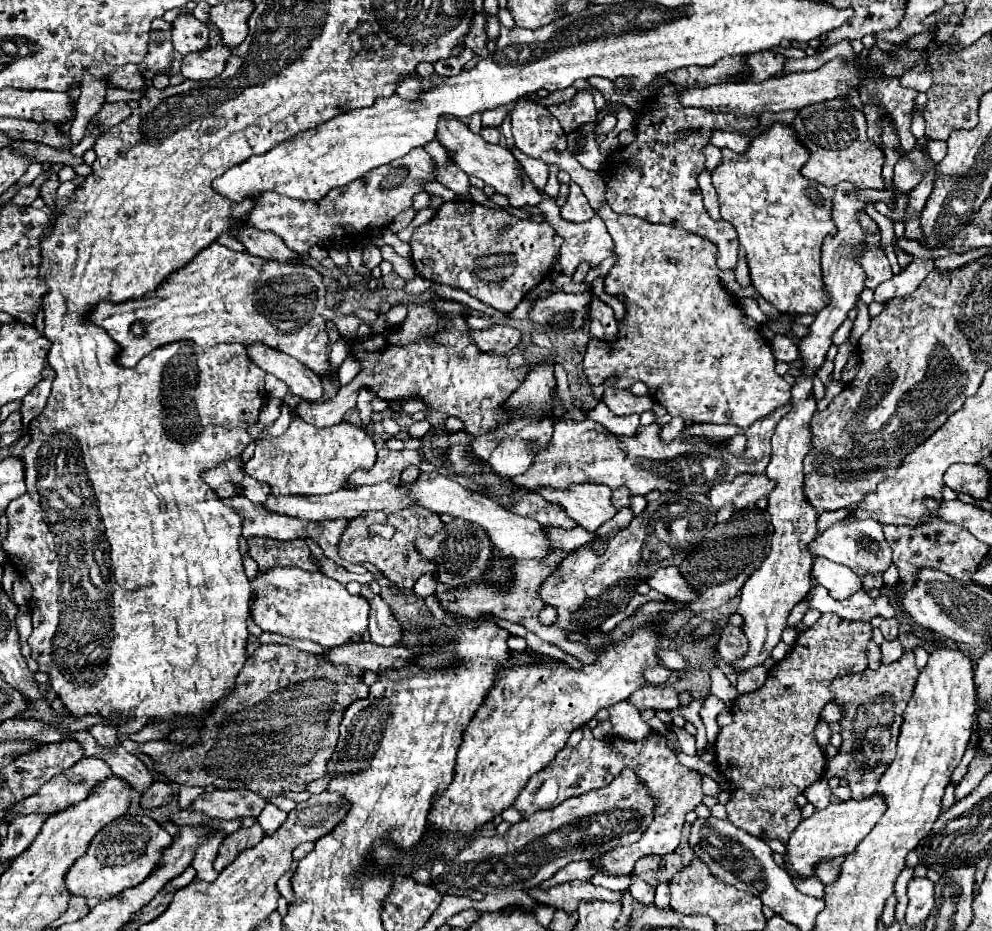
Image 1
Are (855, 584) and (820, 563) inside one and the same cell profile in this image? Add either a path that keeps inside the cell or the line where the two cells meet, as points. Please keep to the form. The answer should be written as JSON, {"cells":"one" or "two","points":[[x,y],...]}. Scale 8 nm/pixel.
{"cells":"one","points":[[835,576]]}

